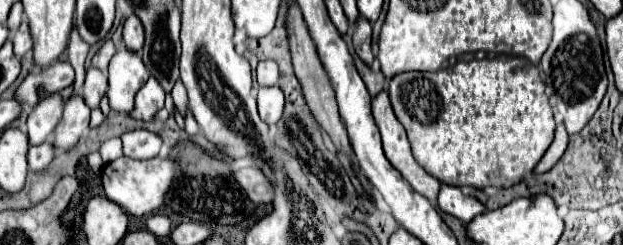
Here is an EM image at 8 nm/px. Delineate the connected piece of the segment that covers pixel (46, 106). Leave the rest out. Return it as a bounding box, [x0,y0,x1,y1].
[27,91,63,145]

